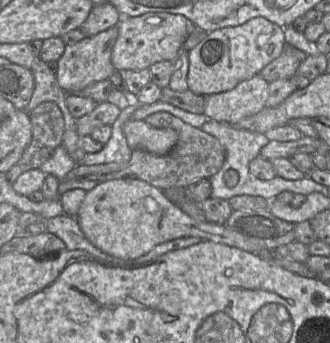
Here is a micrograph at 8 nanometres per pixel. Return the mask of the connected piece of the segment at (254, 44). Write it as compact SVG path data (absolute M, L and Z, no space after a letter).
M264 17L252 18L239 26L214 30L189 51L188 88L202 96L229 91L239 83L259 74L266 65L281 55L285 47L284 29Z

